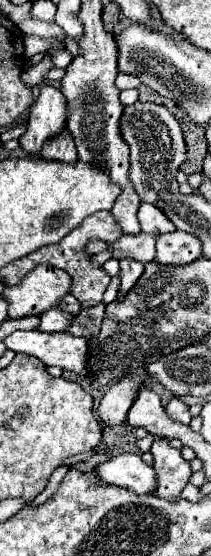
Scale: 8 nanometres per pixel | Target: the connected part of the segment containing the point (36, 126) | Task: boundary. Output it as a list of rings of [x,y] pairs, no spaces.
[[[41,84],[35,104],[29,108],[27,130],[19,138],[19,144],[29,154],[39,154],[43,142],[59,134],[67,124],[67,102],[59,88]]]

